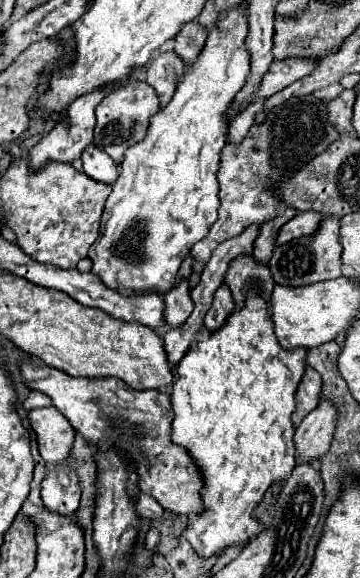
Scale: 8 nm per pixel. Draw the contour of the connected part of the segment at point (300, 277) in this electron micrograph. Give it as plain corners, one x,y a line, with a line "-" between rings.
326,218
320,226
320,230
308,238
300,238
300,240
292,240
288,244
276,246
274,254
268,262
272,278
276,284
284,284
284,286
306,286
306,284
314,284
314,282
324,282
330,278
340,278
340,238
338,238
338,230
340,230
340,220
338,218

